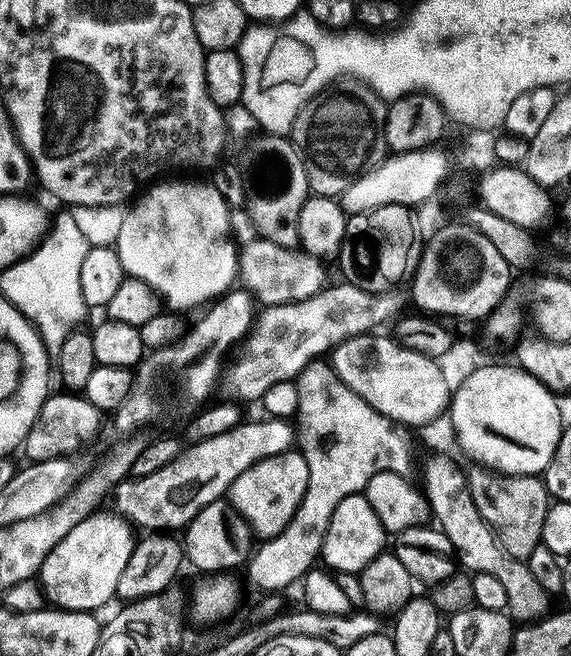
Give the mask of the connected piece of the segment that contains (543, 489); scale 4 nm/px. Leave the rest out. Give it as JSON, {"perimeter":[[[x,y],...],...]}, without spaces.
{"perimeter":[[[480,466],[473,469],[466,477],[478,514],[492,527],[506,554],[526,562],[534,554],[534,546],[542,543],[542,526],[550,507],[547,483],[539,475],[510,476]]]}

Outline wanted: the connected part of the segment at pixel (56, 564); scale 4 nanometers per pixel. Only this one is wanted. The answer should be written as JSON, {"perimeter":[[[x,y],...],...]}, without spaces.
{"perimeter":[[[96,510],[84,521],[78,522],[45,556],[44,564],[38,573],[38,580],[57,609],[69,612],[92,612],[102,607],[108,599],[116,596],[118,578],[122,578],[122,570],[126,570],[126,562],[130,562],[130,554],[134,547],[134,535],[132,536],[134,528],[123,515],[115,511],[112,511],[113,513],[102,511]]]}

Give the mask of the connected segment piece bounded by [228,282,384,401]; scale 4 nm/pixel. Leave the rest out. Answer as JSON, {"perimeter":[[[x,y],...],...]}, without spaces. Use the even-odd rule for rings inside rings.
{"perimeter":[[[340,282],[338,286],[321,289],[309,299],[265,307],[238,346],[242,347],[230,368],[228,384],[238,396],[236,398],[259,401],[270,386],[295,379],[308,363],[321,357],[318,355],[331,351],[351,335],[363,335],[375,329],[372,327],[378,325],[384,316],[376,308],[376,300],[373,293]]]}

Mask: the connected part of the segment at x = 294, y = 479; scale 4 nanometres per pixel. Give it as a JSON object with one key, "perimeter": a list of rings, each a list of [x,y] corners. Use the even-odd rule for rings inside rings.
{"perimeter":[[[289,450],[266,458],[238,474],[230,489],[230,503],[257,537],[271,538],[292,521],[307,489],[306,458],[298,450]]]}

